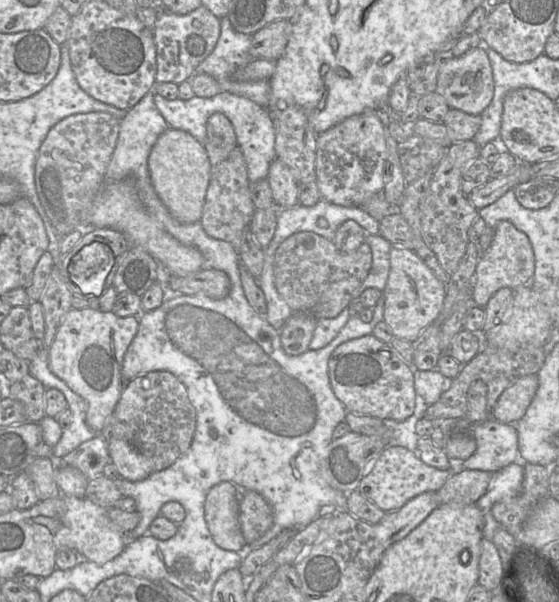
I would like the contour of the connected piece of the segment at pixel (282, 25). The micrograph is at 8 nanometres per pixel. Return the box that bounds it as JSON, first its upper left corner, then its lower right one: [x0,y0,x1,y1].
[249,19,292,60]

